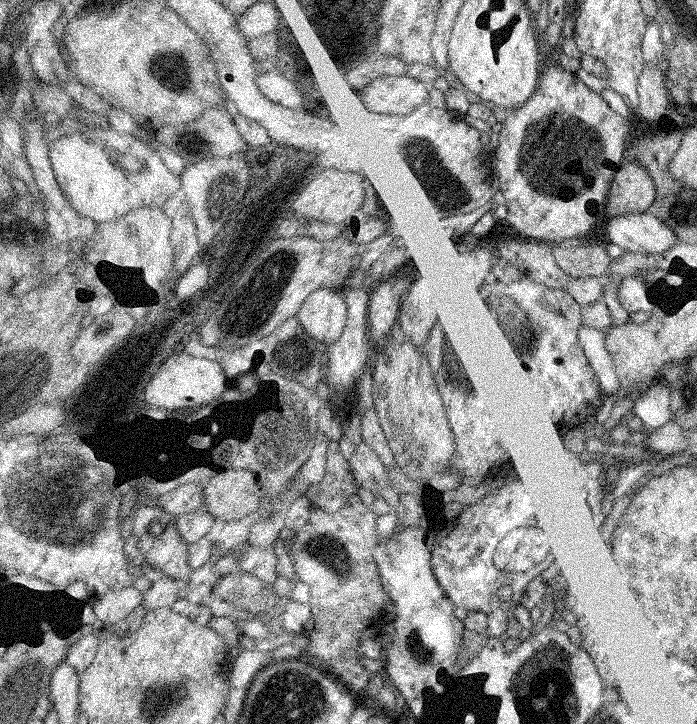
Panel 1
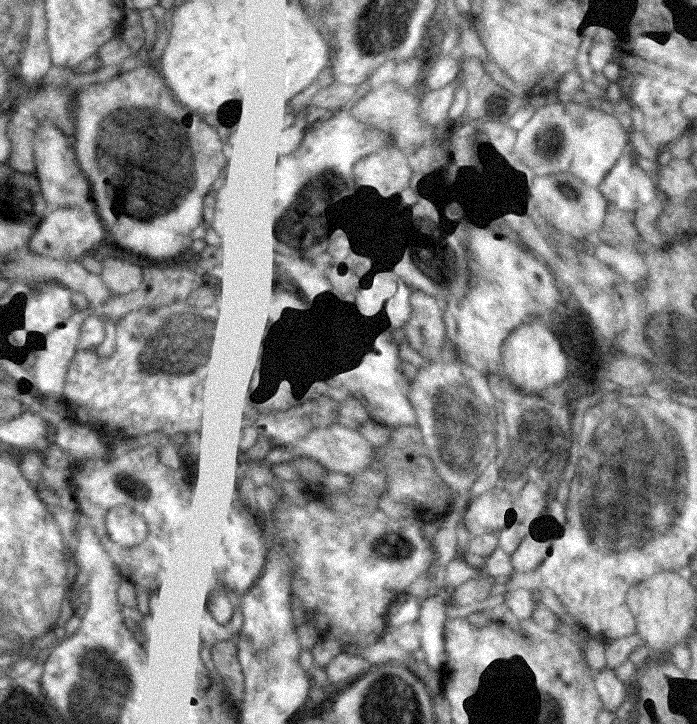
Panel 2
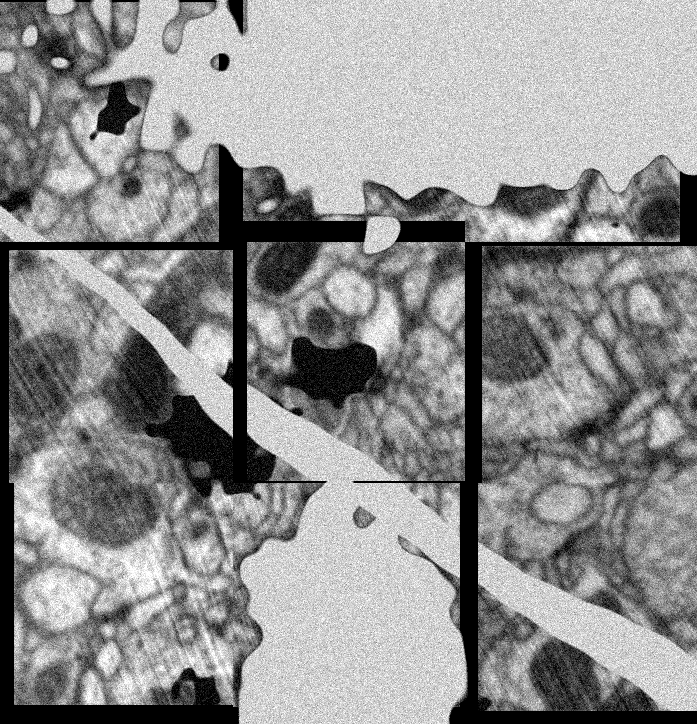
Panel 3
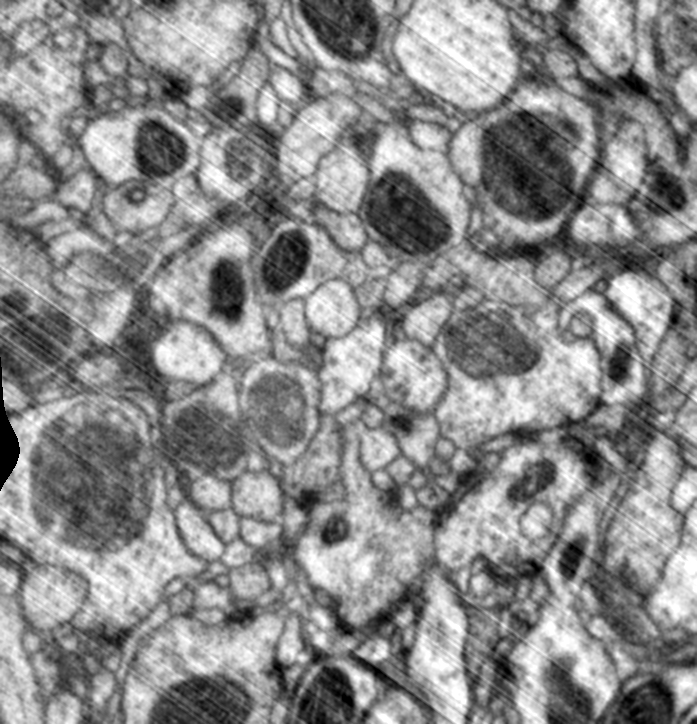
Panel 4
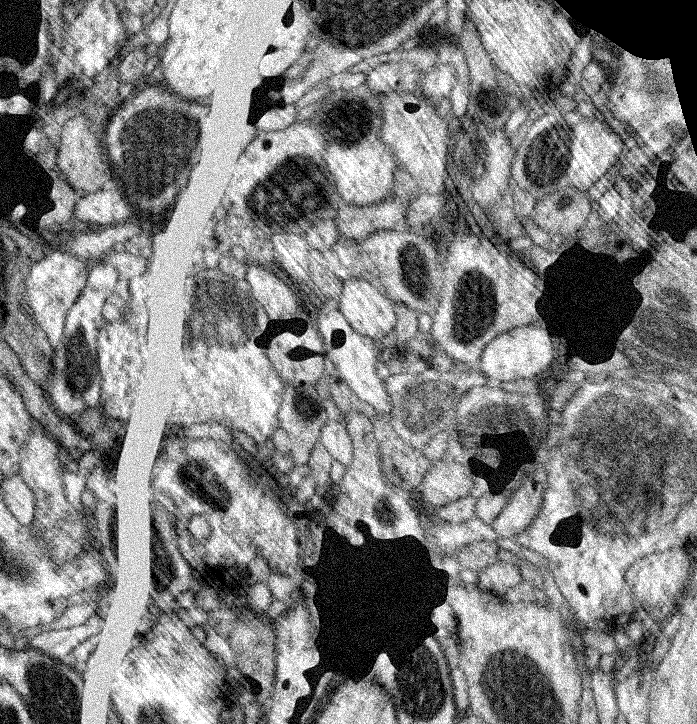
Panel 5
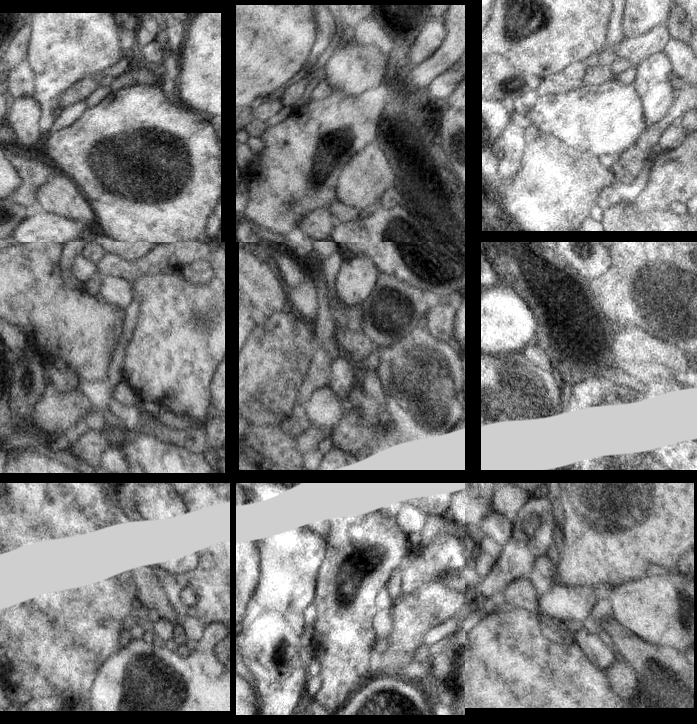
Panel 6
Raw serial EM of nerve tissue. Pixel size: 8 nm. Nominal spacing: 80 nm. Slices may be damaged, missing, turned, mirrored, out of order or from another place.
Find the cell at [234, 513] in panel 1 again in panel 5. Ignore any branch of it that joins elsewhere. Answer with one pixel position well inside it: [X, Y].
[448, 481]

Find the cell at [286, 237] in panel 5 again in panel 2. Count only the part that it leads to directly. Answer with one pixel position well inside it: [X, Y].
[315, 288]

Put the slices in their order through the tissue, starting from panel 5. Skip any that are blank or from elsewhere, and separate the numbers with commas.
5, 4, 2, 3, 1, 6

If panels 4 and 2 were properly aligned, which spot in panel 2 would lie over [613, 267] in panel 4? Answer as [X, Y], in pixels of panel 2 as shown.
[62, 274]

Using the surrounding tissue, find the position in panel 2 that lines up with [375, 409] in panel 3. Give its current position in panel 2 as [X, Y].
[384, 442]

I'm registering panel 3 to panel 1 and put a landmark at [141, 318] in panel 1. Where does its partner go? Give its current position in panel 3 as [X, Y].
[160, 283]

